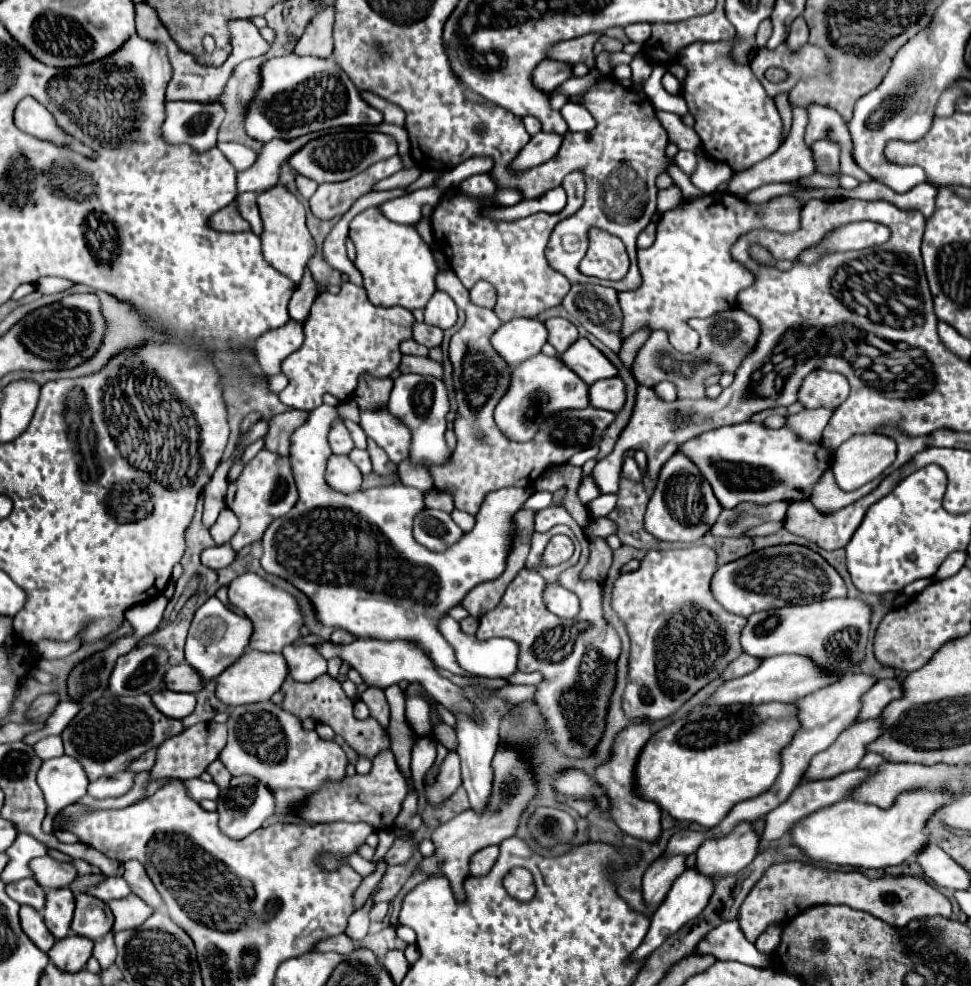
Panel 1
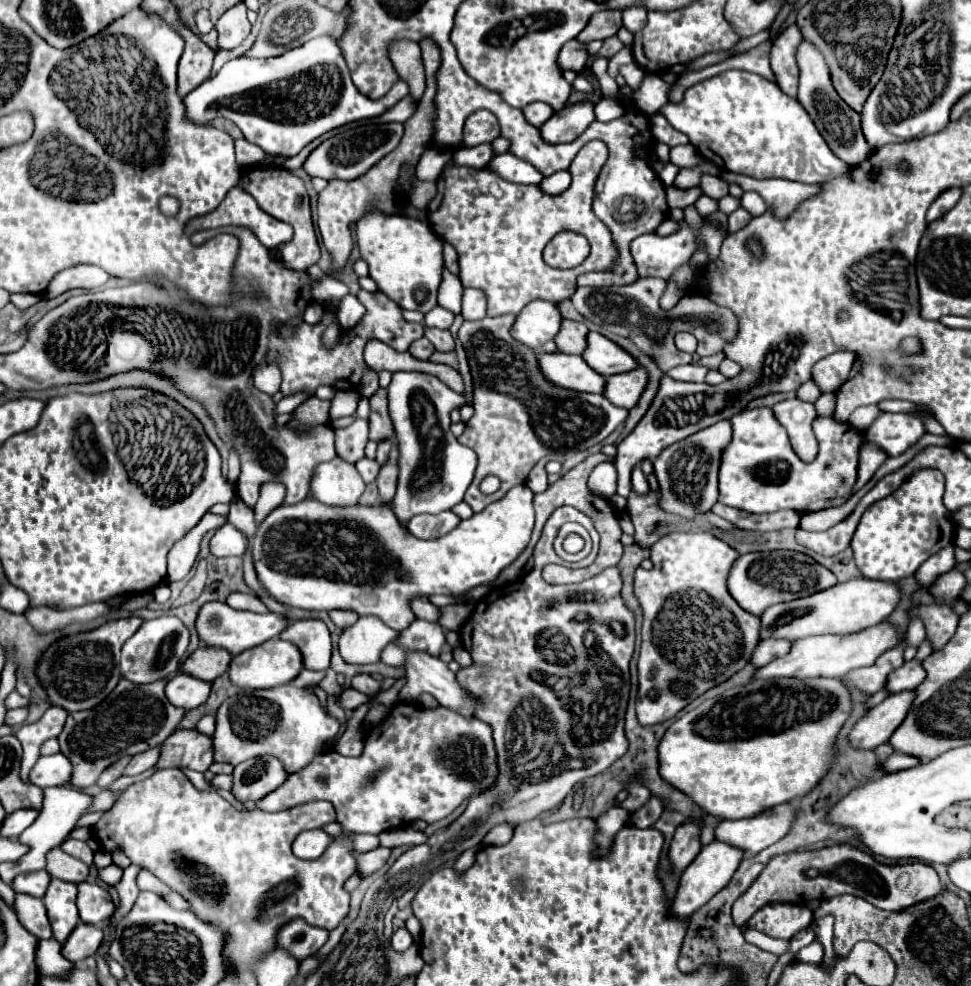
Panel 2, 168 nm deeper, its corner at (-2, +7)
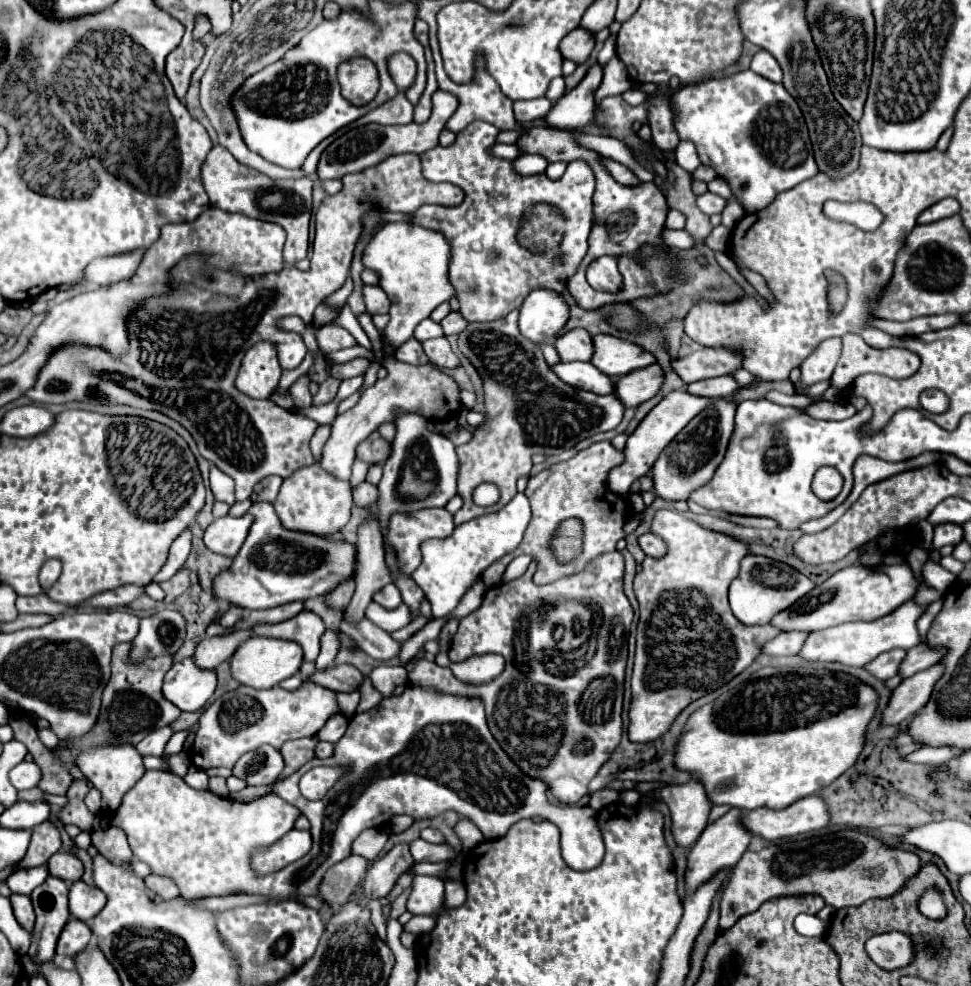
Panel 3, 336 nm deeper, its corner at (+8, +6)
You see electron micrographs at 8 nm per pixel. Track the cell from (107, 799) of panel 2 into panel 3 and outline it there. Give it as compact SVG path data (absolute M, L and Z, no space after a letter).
M47 820L45 824L33 828L29 850L27 850L25 858L19 862L19 868L47 864L47 858L61 848L61 844L63 844L61 842L61 830L55 822L57 820Z

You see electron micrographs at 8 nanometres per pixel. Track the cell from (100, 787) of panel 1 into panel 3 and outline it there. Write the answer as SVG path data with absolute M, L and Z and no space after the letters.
M169 726L159 728L159 730L147 734L135 748L141 756L161 756L167 740L171 738L171 734L173 734L173 730Z

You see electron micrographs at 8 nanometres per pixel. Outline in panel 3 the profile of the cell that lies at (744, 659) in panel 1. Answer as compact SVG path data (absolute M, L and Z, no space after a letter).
M781 632L773 640L765 642L761 652L767 656L791 656L801 650L805 638L807 638L807 634L803 634L803 632Z

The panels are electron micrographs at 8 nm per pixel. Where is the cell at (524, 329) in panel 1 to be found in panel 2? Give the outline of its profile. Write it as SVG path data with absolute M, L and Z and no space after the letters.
M535 299L517 315L511 333L515 333L515 337L527 347L541 351L543 343L559 333L561 321L563 317L557 303Z

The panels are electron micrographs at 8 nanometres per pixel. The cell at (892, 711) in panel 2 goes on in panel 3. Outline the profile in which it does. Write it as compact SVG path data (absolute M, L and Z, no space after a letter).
M931 666L921 674L905 678L891 694L889 704L881 716L881 726L899 726L903 720L913 716L927 704L933 684L941 678L941 666Z

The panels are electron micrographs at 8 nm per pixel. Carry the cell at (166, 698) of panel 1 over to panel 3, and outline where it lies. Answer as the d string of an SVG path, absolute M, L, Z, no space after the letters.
M185 658L171 666L165 674L163 696L183 712L195 712L207 704L217 686L213 670L201 670L193 658Z

